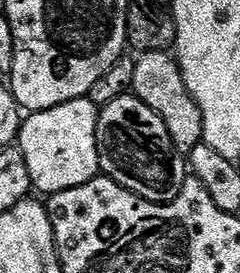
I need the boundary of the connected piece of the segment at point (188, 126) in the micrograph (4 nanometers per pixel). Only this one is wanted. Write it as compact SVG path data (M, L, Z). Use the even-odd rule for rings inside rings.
M142 52L135 57L135 62L131 95L146 102L146 106L150 106L150 110L166 122L166 130L170 130L170 138L178 151L191 154L194 146L204 139L202 110L198 110L198 102L194 102L190 90L186 88L180 67L168 52Z

